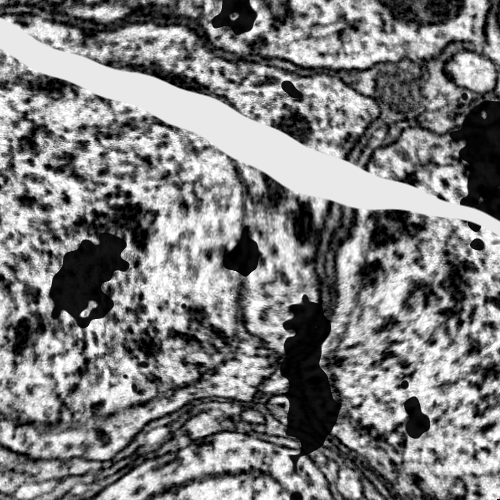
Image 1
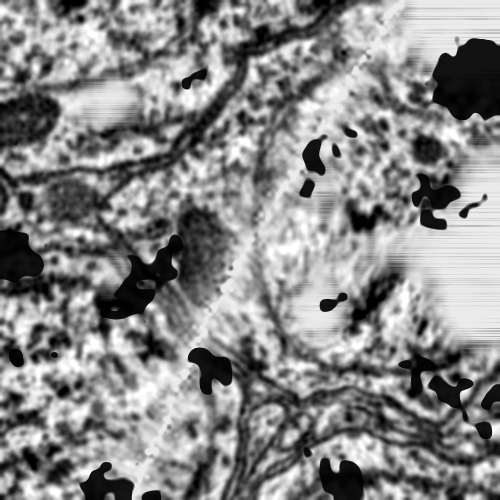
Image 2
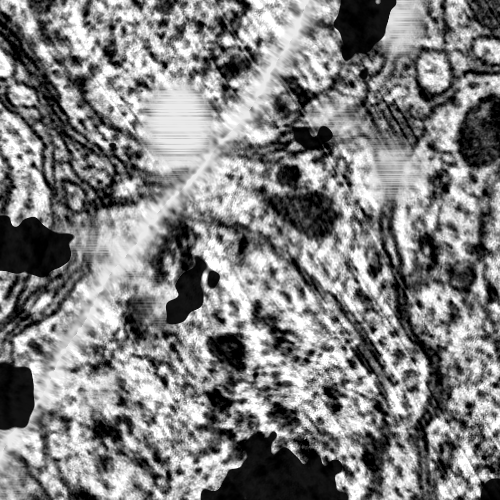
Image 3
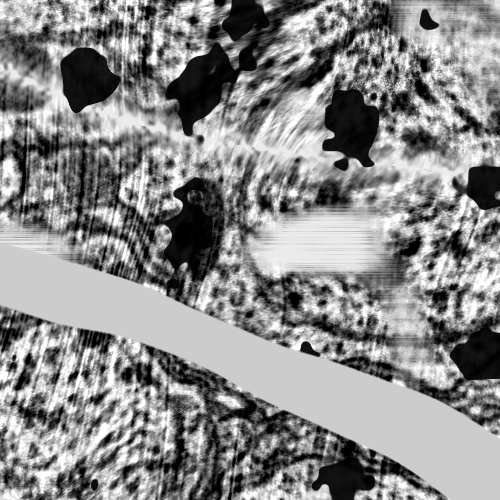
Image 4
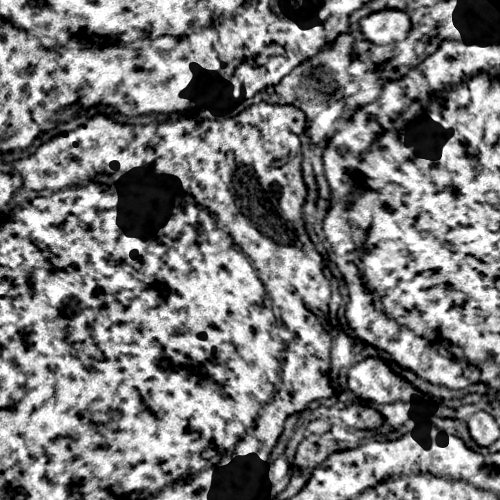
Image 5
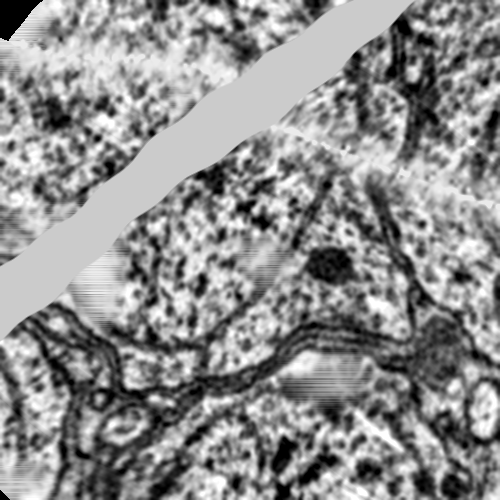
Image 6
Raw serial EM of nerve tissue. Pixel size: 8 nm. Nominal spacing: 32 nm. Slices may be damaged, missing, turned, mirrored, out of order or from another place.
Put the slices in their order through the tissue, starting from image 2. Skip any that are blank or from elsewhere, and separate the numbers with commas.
2, 5, 4, 3, 1, 6

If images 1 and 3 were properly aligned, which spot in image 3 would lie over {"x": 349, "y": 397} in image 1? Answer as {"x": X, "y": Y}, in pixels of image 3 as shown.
{"x": 120, "y": 121}

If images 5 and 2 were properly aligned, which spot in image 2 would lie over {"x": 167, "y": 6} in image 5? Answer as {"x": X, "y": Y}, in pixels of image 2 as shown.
{"x": 149, "y": 20}

